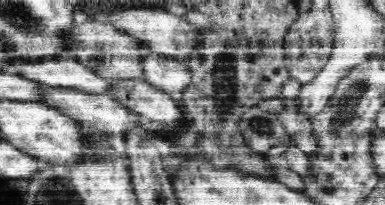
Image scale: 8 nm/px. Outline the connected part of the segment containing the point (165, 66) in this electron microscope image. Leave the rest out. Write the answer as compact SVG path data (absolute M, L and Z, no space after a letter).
M149 55L145 62L146 81L156 85L158 89L164 91L184 92L194 77L190 66L186 63L178 63L170 57L152 57Z

